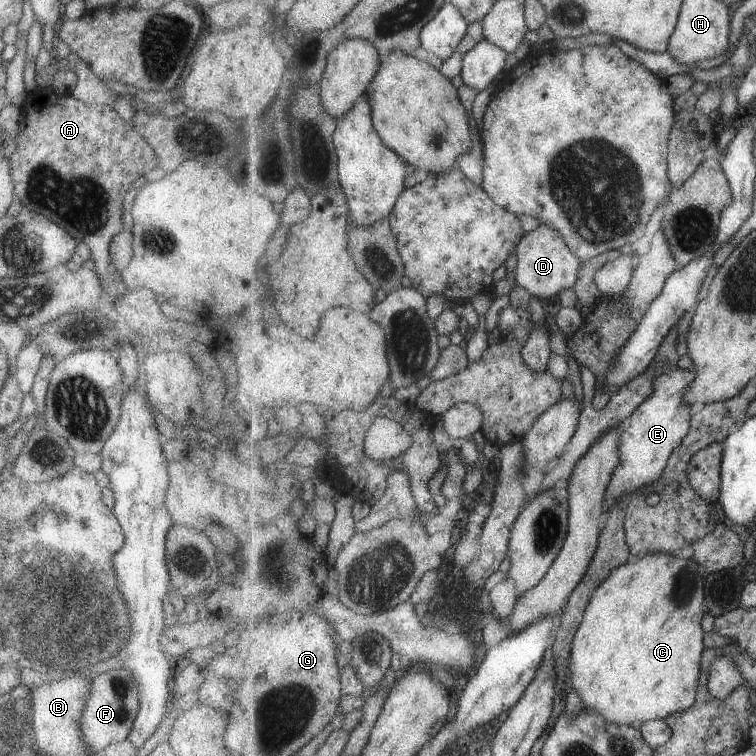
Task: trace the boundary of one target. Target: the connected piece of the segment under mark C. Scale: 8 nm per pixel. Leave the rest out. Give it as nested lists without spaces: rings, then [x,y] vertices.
[[[667,554],[642,555],[636,562],[629,562],[611,572],[611,576],[597,588],[593,594],[591,603],[585,612],[583,623],[575,636],[572,656],[570,657],[570,674],[572,686],[582,700],[584,710],[595,710],[595,714],[601,714],[607,722],[617,726],[640,727],[651,720],[667,720],[677,712],[691,709],[697,702],[700,678],[702,677],[702,657],[706,650],[703,644],[703,626],[701,620],[707,612],[706,591],[704,585],[705,570],[695,562],[694,558],[683,559]]]

